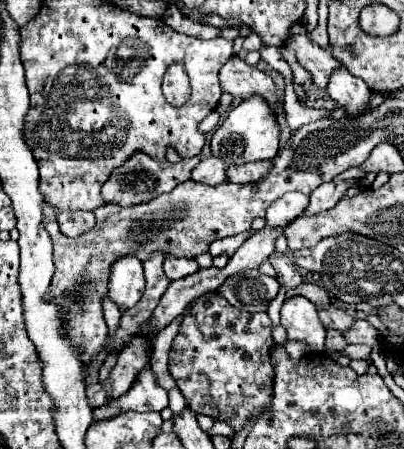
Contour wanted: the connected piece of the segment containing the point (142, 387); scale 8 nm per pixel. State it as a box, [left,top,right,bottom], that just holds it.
[95,361,167,421]

